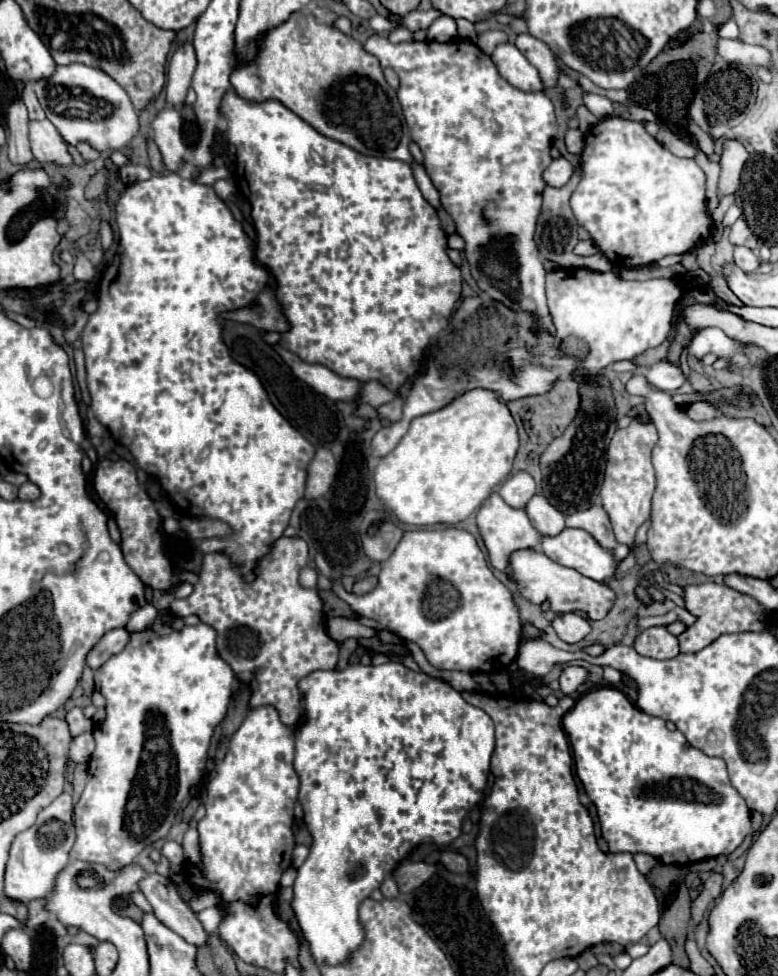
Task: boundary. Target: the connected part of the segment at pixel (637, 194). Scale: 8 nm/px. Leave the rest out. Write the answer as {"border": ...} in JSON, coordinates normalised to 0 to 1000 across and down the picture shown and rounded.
{"border":[[[801,120],[770,124],[752,140],[747,177],[734,214],[790,274],[837,272],[855,261],[883,259],[914,241],[904,173],[891,163],[865,159],[819,124]]]}

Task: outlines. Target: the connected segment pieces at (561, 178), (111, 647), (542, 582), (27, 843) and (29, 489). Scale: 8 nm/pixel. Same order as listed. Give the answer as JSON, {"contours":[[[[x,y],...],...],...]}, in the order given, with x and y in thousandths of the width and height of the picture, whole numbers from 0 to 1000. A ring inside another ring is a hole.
{"contours":[[[[719,161],[698,175],[698,183],[708,192],[724,192],[731,185],[734,177],[737,177],[737,169],[726,161]]],[[[158,642],[143,644],[143,647],[135,649],[135,651],[130,653],[130,657],[114,667],[109,679],[112,679],[120,688],[127,685],[143,671],[158,667],[158,663],[163,661],[163,657],[166,657],[166,649],[163,649]]],[[[693,563],[659,565],[659,569],[654,571],[654,583],[657,583],[657,593],[662,595],[667,608],[675,614],[680,614],[688,620],[706,616],[706,620],[713,628],[744,626],[765,636],[765,634],[775,634],[783,628],[783,624],[788,622],[790,608],[778,597],[767,597],[757,591],[749,591],[739,583],[729,583],[729,581],[708,575]]],[[[81,810],[63,827],[53,829],[42,847],[27,851],[17,860],[6,892],[6,917],[30,925],[60,919],[68,913],[76,892],[89,884],[89,872],[94,864],[94,821],[91,815]]],[[[32,493],[27,499],[24,499],[24,511],[48,511],[53,507],[53,503],[50,503],[50,499],[48,497],[42,497],[40,493]]]]}

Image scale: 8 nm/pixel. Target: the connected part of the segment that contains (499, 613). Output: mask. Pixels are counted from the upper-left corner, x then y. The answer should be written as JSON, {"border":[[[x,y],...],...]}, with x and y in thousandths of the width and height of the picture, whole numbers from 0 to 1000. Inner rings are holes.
{"border":[[[595,542],[523,544],[508,560],[505,569],[492,575],[485,601],[469,610],[443,606],[436,593],[425,593],[425,599],[431,610],[446,616],[461,630],[482,634],[495,644],[539,661],[551,679],[562,685],[600,690],[639,688],[659,679],[665,673],[670,647],[667,624],[659,618],[657,606],[626,581],[623,569],[618,567],[611,550]]]}

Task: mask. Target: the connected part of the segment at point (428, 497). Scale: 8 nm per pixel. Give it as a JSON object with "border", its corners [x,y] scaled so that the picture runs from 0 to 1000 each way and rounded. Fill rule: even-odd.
{"border":[[[600,401],[580,415],[528,431],[526,442],[518,446],[515,454],[510,454],[510,458],[500,466],[490,468],[487,476],[479,483],[485,509],[515,536],[585,538],[600,532],[605,526],[611,526],[618,519],[618,515],[634,505],[634,501],[657,485],[665,460],[665,435],[652,415],[644,413],[634,401]]]}

